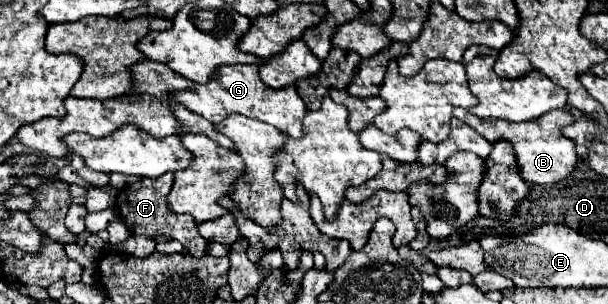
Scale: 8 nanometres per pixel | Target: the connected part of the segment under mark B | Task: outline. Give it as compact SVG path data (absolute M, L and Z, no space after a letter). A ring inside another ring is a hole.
M454 108L454 116L458 120L462 120L464 124L468 124L470 128L474 128L478 134L486 136L486 140L490 140L490 142L508 140L514 146L520 176L528 184L544 186L544 184L554 184L554 182L560 182L560 180L566 180L572 176L574 164L578 160L576 150L574 150L576 144L560 134L560 128L574 120L566 110L562 110L562 108L550 110L550 112L546 112L546 116L540 116L538 120L528 120L522 124L510 124L506 120L478 120L478 116L472 116L466 108Z

